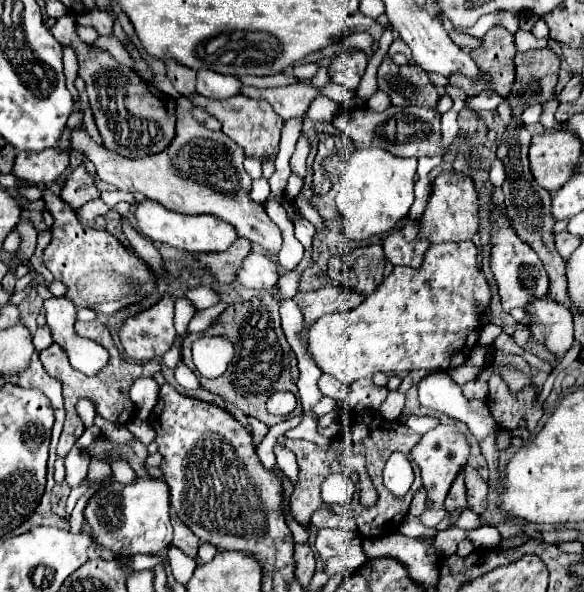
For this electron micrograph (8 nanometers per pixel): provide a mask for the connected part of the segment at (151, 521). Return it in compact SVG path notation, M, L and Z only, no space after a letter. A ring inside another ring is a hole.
M136 478L132 484L112 482L92 496L84 516L92 526L96 544L112 552L120 552L122 556L138 552L160 554L172 542L170 490L160 478Z

